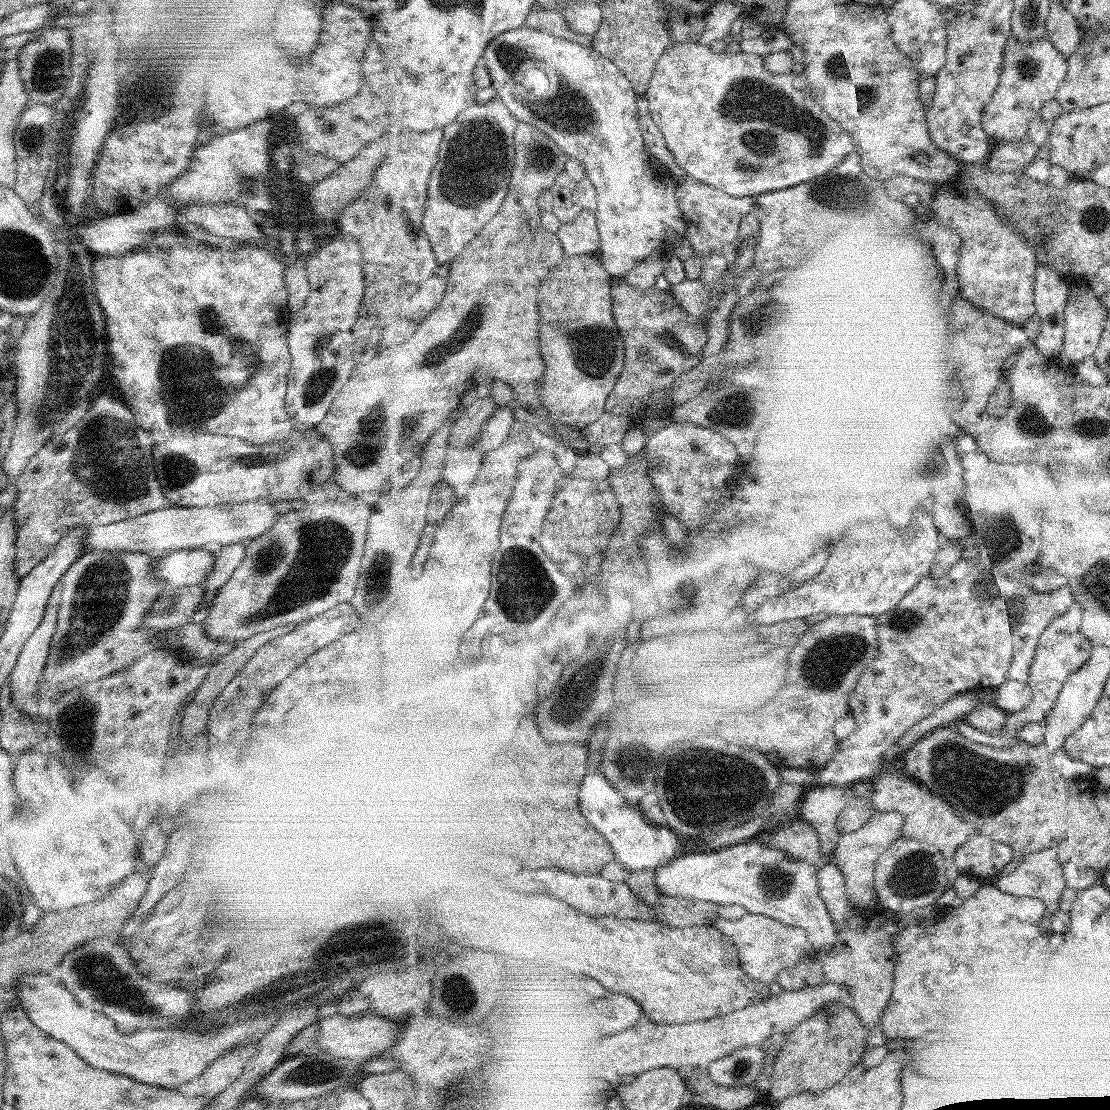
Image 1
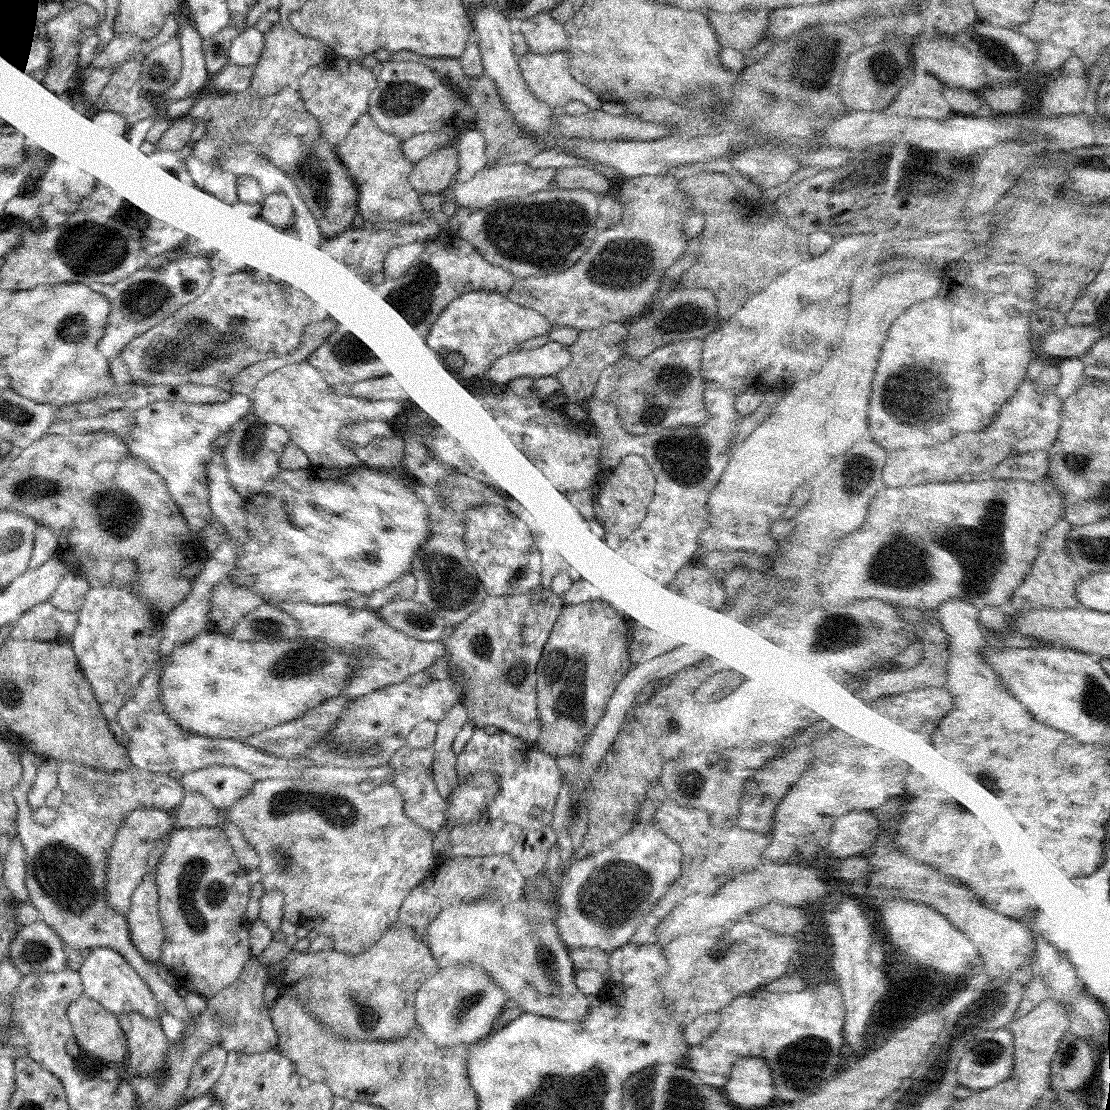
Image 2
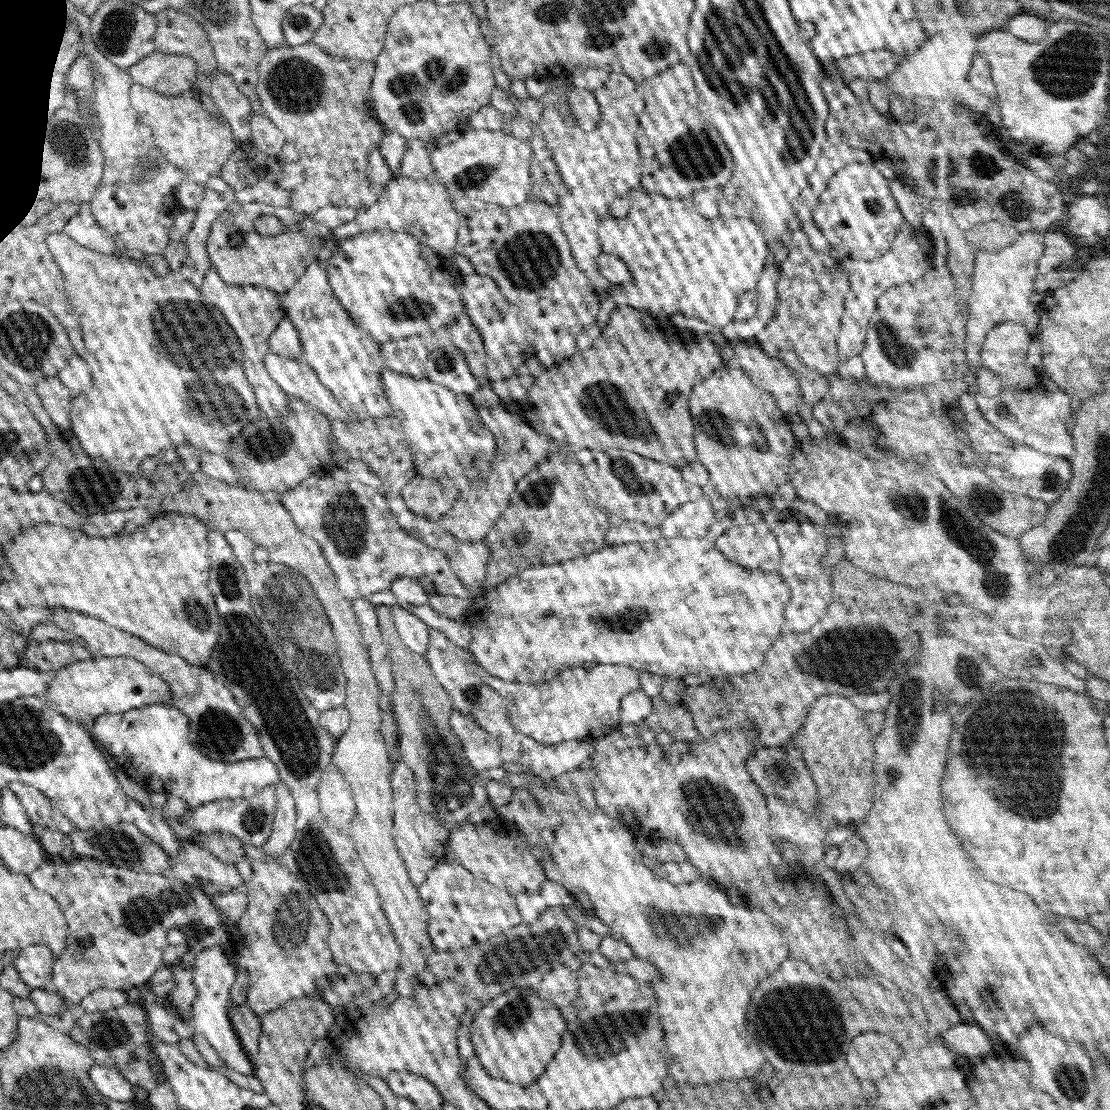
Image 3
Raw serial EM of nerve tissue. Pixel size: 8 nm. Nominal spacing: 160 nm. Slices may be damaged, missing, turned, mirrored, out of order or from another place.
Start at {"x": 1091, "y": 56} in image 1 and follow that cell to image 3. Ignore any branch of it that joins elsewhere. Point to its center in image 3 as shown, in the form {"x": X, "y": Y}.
{"x": 187, "y": 130}

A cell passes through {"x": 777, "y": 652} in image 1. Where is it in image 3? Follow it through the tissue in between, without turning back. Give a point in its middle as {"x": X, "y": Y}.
{"x": 580, "y": 703}

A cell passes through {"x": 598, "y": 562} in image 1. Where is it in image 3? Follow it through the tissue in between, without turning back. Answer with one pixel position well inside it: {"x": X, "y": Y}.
{"x": 754, "y": 547}

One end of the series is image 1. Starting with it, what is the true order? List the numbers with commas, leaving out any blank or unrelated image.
1, 2, 3

